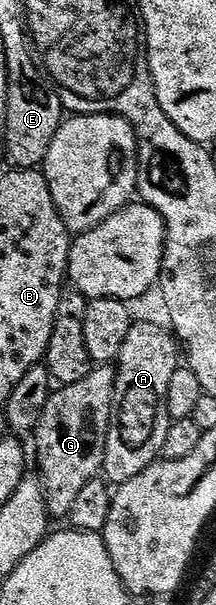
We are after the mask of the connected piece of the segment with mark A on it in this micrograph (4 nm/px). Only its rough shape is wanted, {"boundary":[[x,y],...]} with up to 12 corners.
{"boundary":[[130,327],[102,473],[116,487],[156,464],[174,425],[175,336]]}

